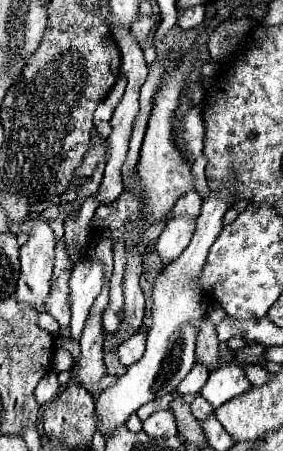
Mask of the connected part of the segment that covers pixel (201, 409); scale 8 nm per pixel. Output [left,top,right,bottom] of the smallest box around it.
[190,393,214,419]

